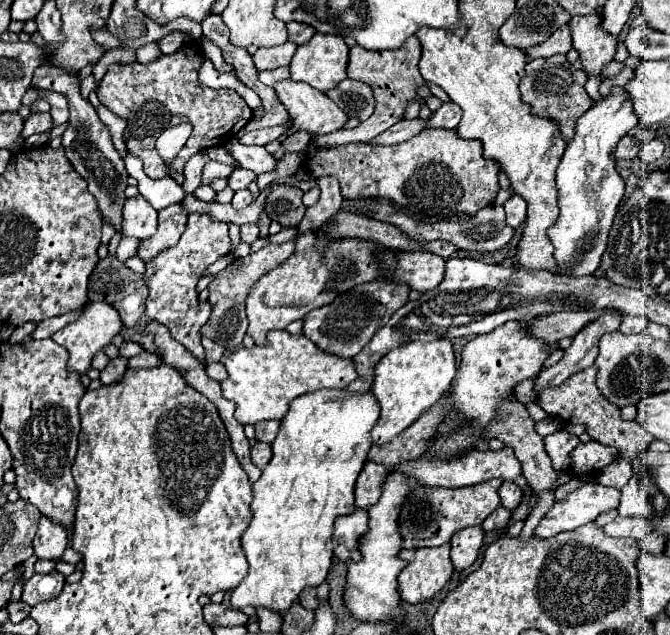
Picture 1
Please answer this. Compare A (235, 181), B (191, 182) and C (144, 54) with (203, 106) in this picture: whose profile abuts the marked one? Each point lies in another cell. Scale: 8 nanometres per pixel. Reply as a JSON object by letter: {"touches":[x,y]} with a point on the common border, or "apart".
{"A":"apart","B":{"touches":[190,157]},"C":{"touches":[148,62]}}

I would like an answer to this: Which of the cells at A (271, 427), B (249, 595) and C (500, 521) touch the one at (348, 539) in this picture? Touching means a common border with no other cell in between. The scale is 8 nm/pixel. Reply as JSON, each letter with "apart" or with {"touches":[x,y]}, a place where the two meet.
{"A":"apart","B":{"touches":[332,532]},"C":"apart"}

